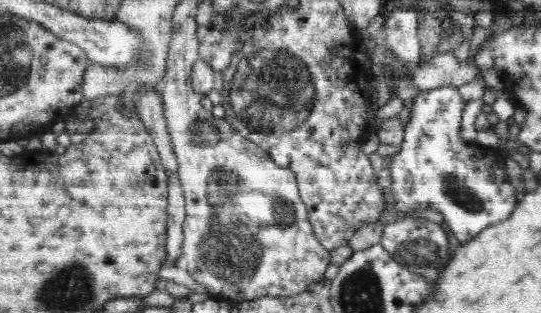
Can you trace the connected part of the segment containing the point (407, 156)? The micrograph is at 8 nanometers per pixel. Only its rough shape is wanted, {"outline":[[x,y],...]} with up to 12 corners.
{"outline":[[458,88],[411,100],[388,158],[397,210],[440,211],[460,244],[520,196],[464,142]]}

